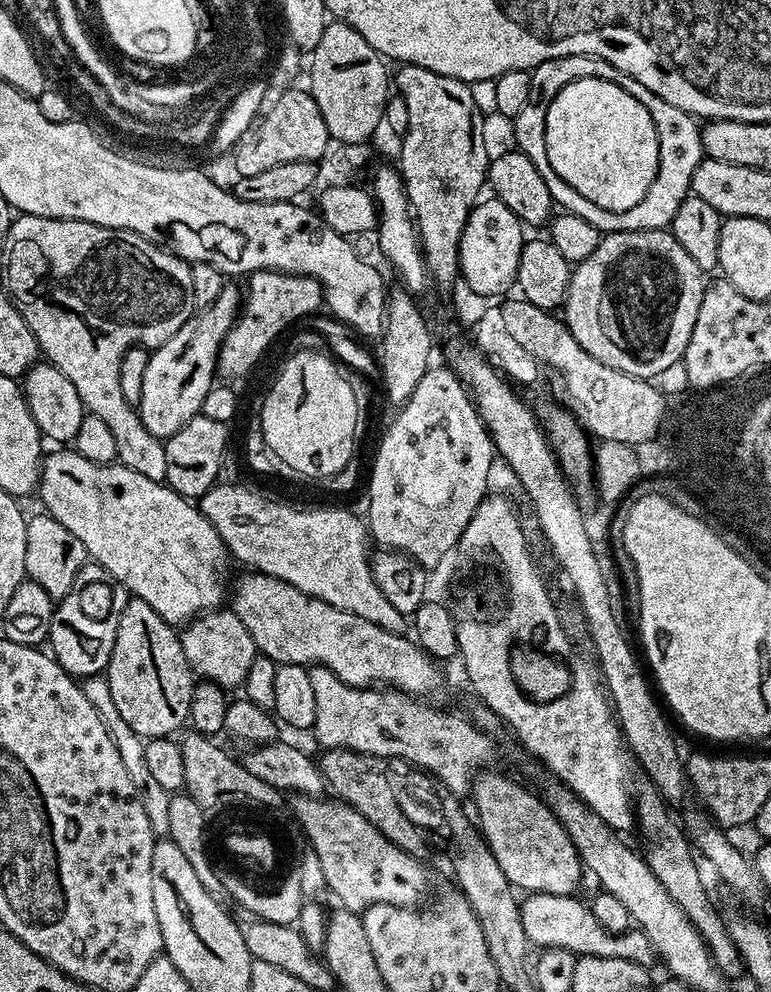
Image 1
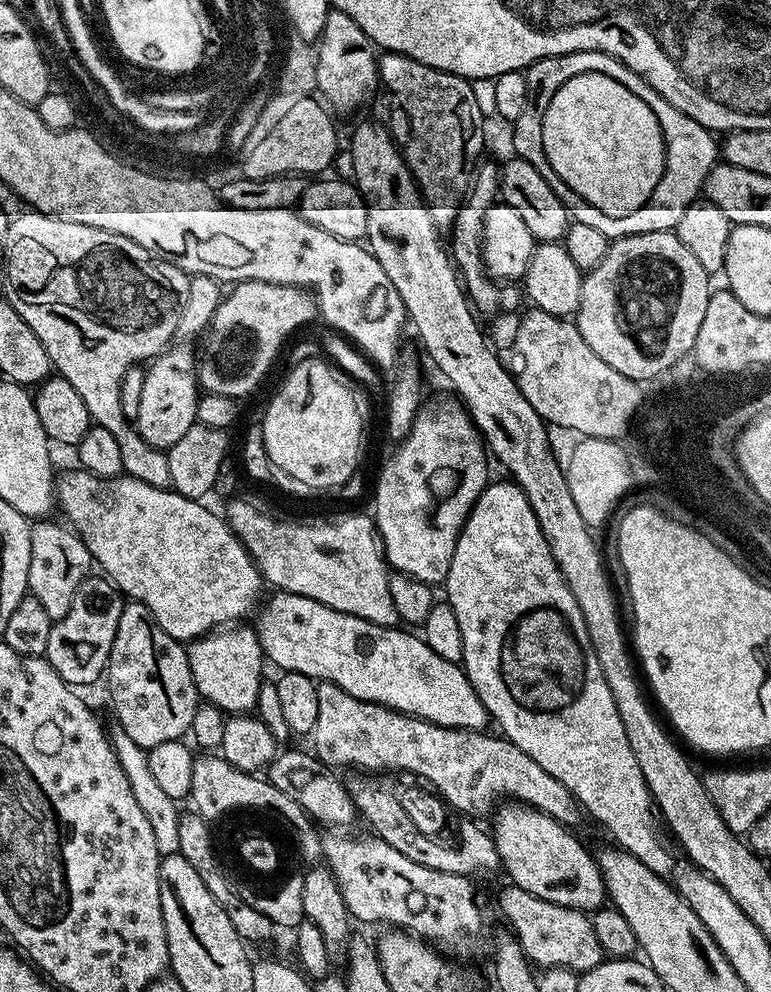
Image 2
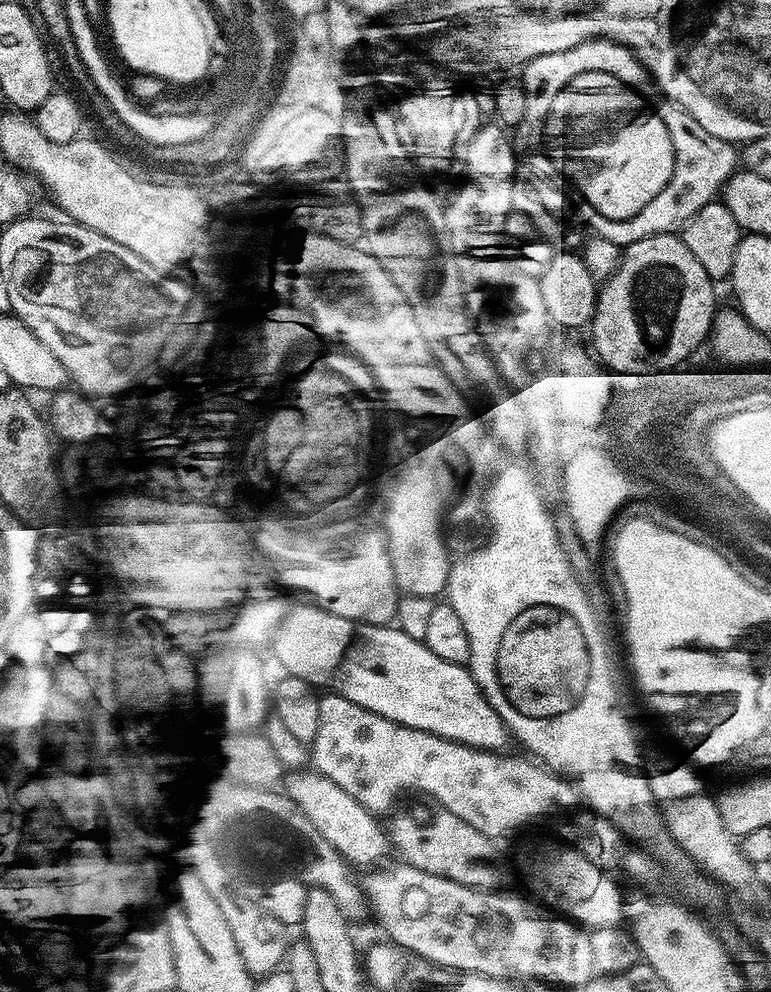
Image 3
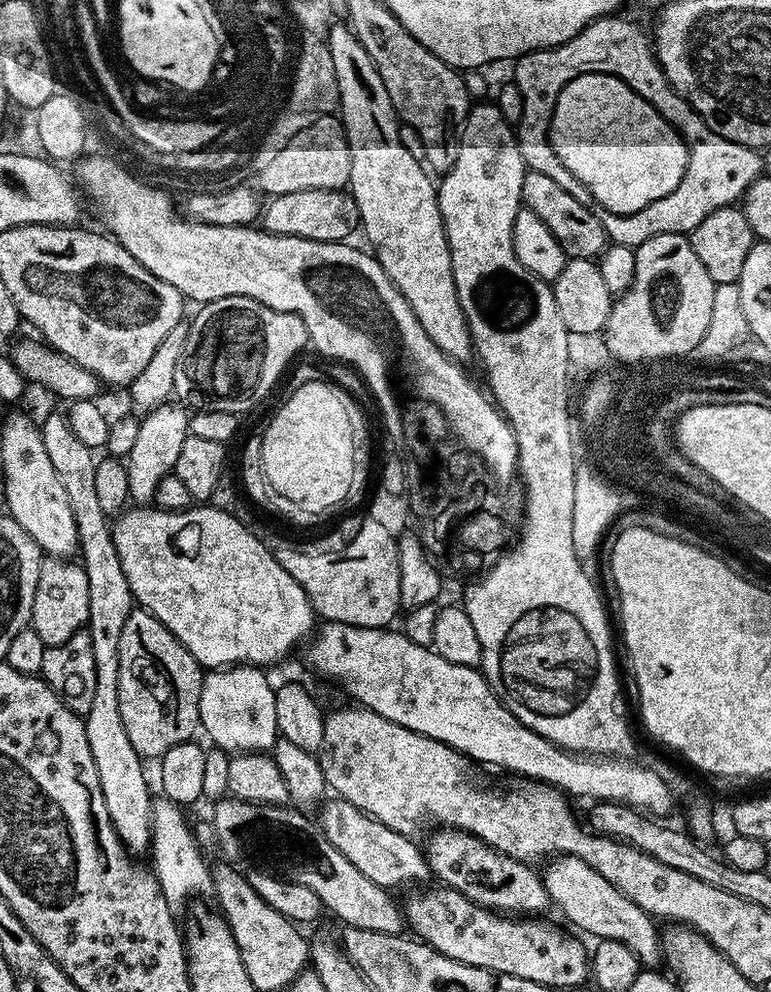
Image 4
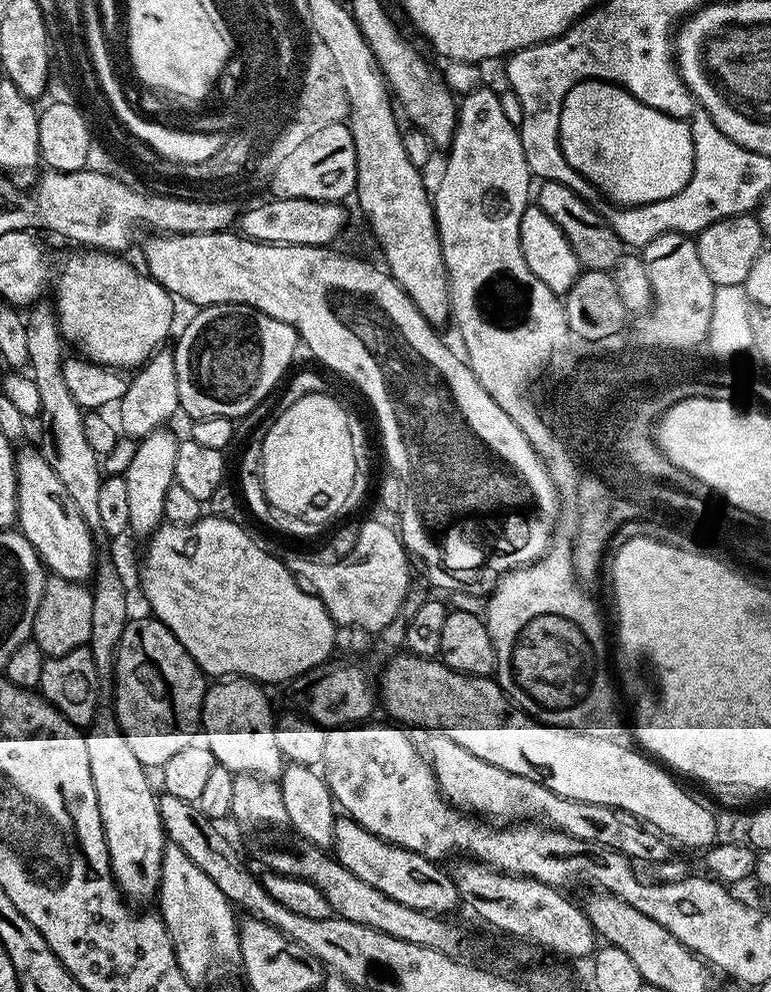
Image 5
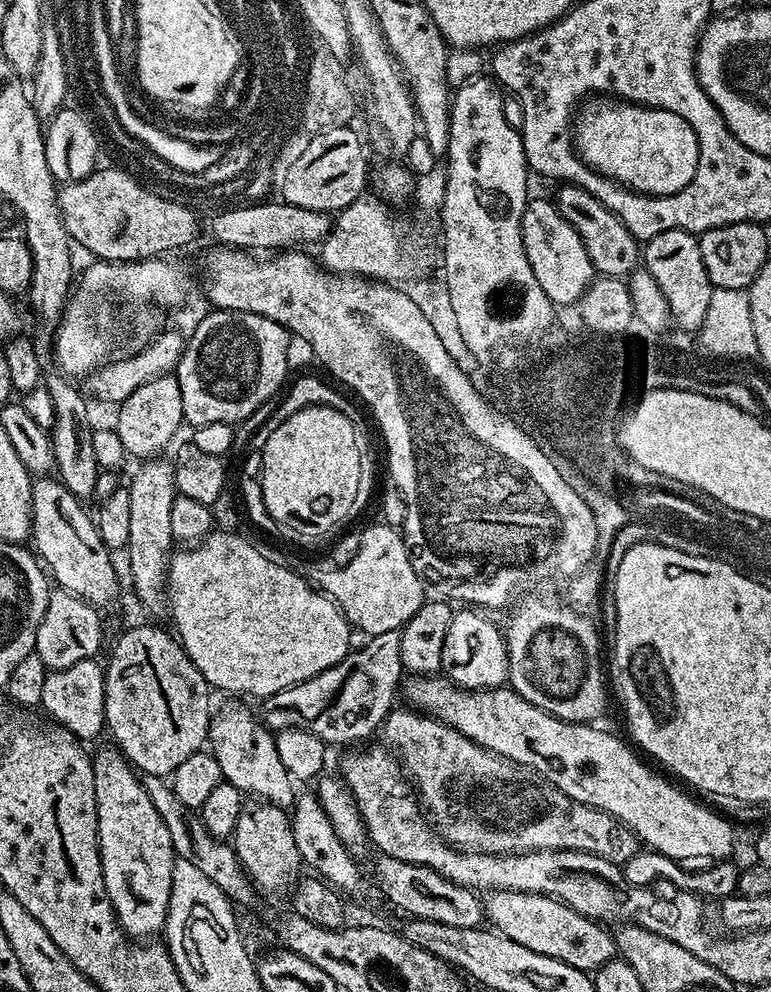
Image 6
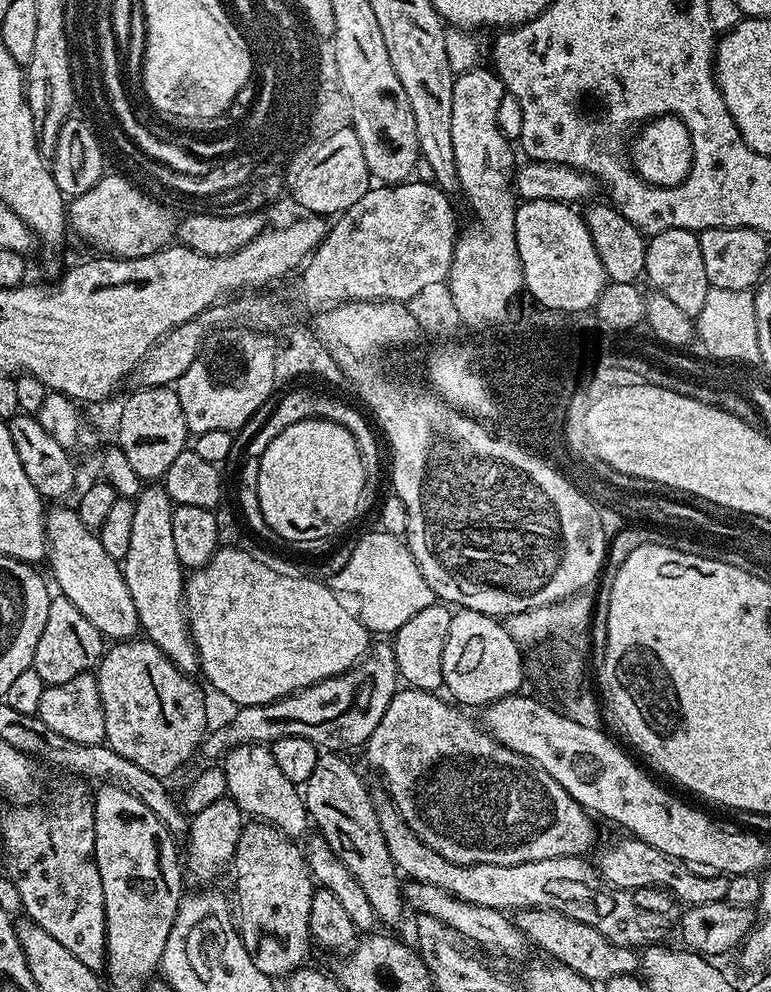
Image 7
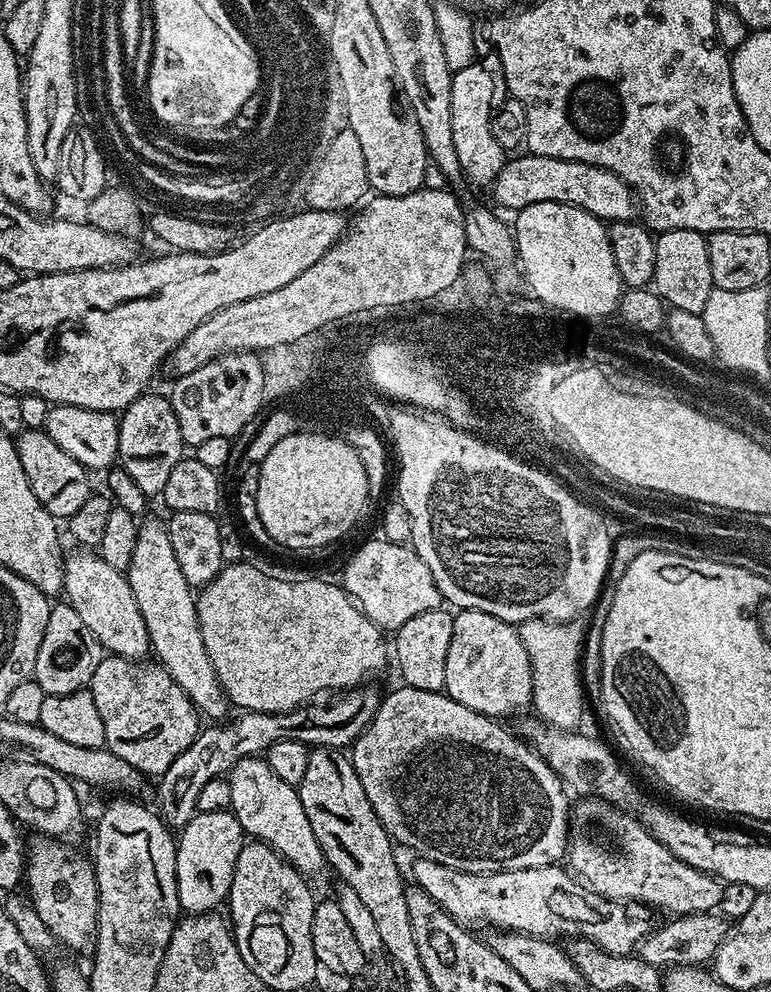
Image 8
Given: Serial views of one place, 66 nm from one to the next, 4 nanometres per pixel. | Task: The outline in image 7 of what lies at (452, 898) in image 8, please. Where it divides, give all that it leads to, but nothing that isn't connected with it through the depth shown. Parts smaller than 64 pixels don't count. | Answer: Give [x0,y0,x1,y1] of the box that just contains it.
[376,802,678,946]

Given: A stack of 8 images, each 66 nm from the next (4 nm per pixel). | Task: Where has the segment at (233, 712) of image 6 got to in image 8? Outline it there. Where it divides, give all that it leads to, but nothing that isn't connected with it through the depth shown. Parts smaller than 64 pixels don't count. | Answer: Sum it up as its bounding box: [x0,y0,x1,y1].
[226,756,325,878]

